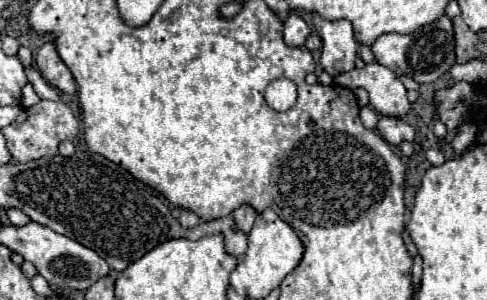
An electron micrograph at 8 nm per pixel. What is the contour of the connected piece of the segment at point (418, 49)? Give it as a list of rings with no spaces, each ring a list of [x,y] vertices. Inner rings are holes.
[[[442,16],[436,24],[426,26],[424,32],[416,32],[410,36],[402,34],[384,34],[372,44],[372,52],[378,60],[378,64],[390,68],[394,74],[412,76],[418,84],[430,84],[438,80],[444,72],[450,70],[454,64],[454,32],[452,32],[452,20],[448,16]]]

